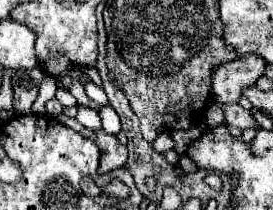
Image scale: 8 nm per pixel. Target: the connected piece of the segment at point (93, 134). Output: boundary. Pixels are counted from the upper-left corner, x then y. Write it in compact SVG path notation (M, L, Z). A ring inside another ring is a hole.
M60 116L60 122L64 122L66 126L74 128L76 132L84 134L86 138L94 140L98 146L100 146L100 152L102 152L102 158L100 158L100 172L108 172L108 170L116 170L116 168L122 168L126 164L126 158L128 158L128 150L124 144L118 142L116 136L104 132L104 130L88 130L84 128L82 124L78 124L74 118L66 118L66 116Z

